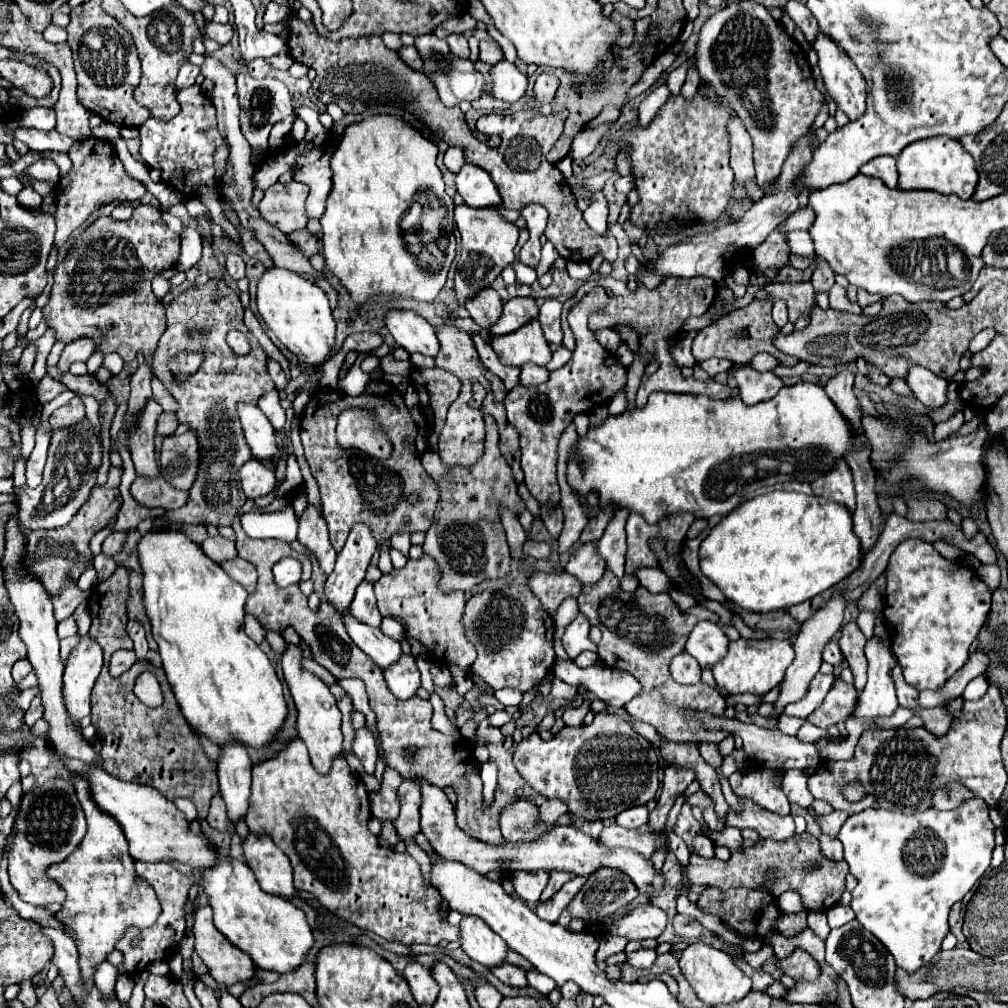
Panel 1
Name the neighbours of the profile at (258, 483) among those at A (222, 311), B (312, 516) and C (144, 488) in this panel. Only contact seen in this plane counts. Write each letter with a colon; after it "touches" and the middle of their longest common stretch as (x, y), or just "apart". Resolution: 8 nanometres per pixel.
A: touches (238, 480)
B: apart
C: apart

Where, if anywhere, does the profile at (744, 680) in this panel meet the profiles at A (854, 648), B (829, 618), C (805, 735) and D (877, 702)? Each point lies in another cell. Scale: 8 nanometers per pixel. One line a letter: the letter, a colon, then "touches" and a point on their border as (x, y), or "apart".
A: apart
B: touches (792, 661)
C: apart
D: apart

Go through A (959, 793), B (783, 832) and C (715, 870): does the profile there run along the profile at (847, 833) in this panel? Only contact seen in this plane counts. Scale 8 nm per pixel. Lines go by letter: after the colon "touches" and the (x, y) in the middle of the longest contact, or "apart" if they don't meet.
A: touches (951, 809)
B: apart
C: touches (847, 864)

